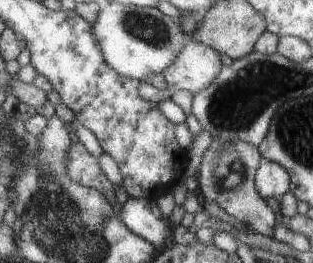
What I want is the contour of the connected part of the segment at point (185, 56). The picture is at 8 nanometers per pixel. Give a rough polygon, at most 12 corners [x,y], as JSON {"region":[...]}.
{"region":[[189,41],[162,75],[169,91],[195,94],[219,77],[216,49]]}

